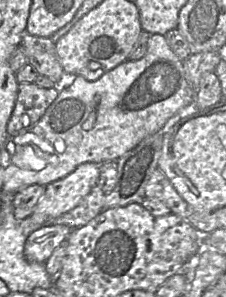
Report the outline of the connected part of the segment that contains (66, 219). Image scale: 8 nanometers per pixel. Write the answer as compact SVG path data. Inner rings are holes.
M97 184L76 207L57 218L49 220L46 225L60 224L71 229L84 226L104 210L105 196L106 194Z

